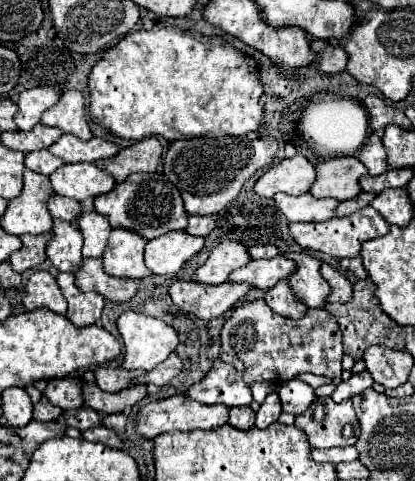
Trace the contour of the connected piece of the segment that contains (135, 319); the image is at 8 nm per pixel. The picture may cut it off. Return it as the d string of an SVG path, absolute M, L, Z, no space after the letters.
M124 312L116 324L118 324L118 332L122 336L122 342L126 346L126 354L124 354L124 362L122 362L122 368L126 368L126 370L138 370L138 368L152 370L160 362L164 362L168 358L168 354L174 352L176 346L180 344L178 332L172 326L168 326L166 322L162 322L160 318L150 318L150 316L138 314L138 312Z

